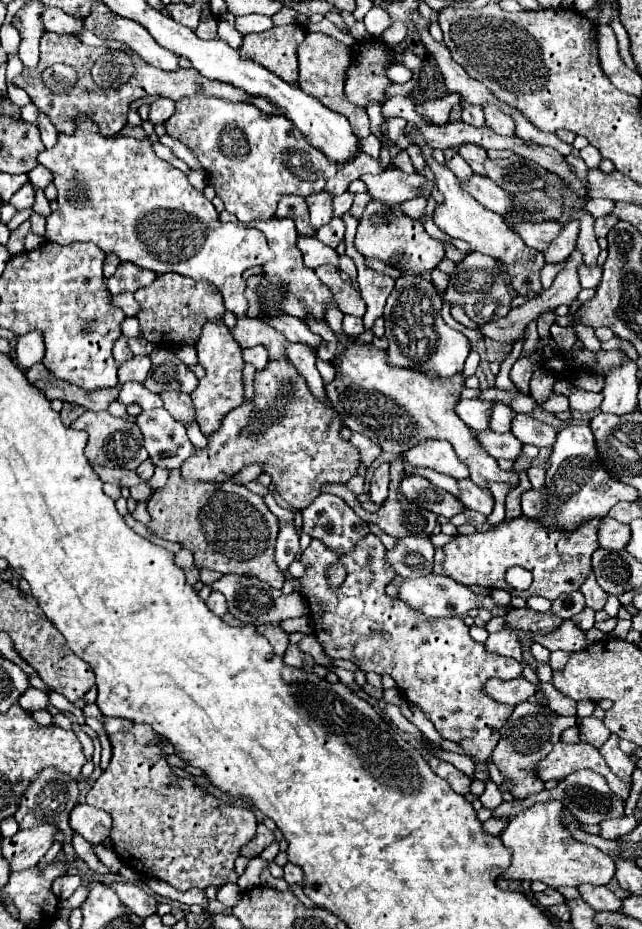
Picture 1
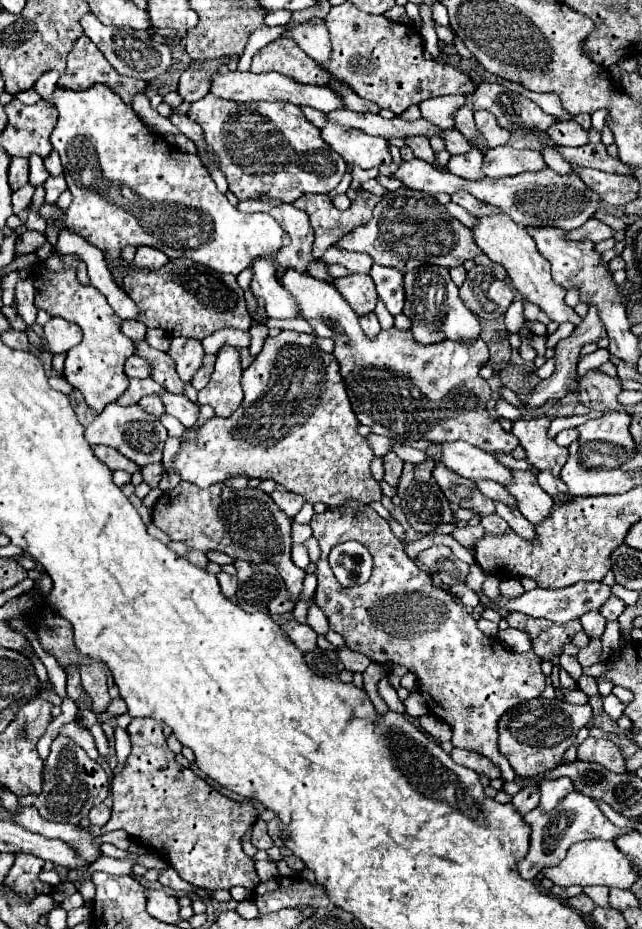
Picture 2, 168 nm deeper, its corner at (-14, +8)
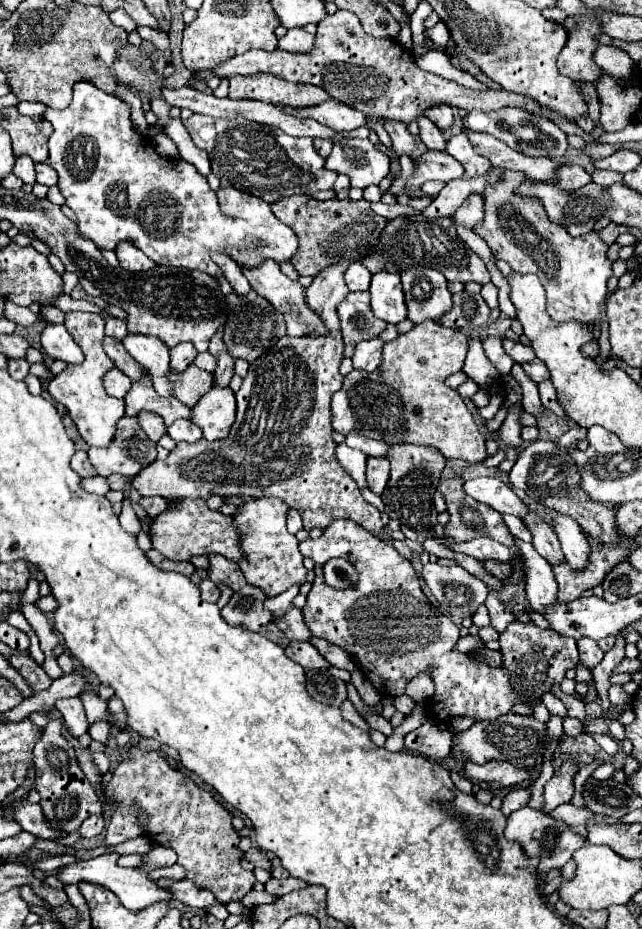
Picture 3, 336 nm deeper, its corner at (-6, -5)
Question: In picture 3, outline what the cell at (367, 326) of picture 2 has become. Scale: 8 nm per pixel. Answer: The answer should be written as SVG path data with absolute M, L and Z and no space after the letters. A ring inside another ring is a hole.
M365 339L359 341L353 353L353 367L355 369L365 369L365 371L373 371L379 367L381 361L381 347L383 341L381 339Z

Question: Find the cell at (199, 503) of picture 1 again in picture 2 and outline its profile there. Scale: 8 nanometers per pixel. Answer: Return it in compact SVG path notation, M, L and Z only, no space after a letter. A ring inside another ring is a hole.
M179 482L177 488L165 492L153 506L153 524L171 540L185 542L189 548L201 552L219 550L231 558L273 564L285 580L291 598L299 598L305 572L291 560L291 518L271 500L269 494L257 488L233 490L221 482L205 490L191 482Z

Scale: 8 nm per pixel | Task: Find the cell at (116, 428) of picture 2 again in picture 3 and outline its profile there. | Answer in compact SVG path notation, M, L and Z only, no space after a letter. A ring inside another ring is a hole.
M123 417L117 423L117 431L115 431L115 437L109 443L109 447L103 447L103 449L101 447L89 447L87 455L89 455L89 461L95 467L97 475L109 477L111 473L119 473L125 477L135 477L141 469L145 469L147 465L151 465L157 459L155 445L157 443L145 435L145 431L141 429L141 425L137 423L135 417Z

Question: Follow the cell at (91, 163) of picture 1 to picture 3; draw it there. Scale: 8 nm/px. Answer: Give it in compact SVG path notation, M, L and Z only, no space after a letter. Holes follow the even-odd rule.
M87 81L75 83L73 101L67 109L47 109L43 113L43 117L53 125L53 133L49 137L49 165L59 173L57 187L77 217L77 233L91 239L103 251L115 249L121 241L131 241L139 245L143 253L151 253L151 259L157 265L197 269L215 279L223 279L225 275L211 261L211 253L227 253L229 247L245 251L249 245L259 249L265 243L249 235L247 223L225 217L219 211L217 195L191 163L157 155L153 143L133 129L129 113L131 107L125 101L103 93Z

